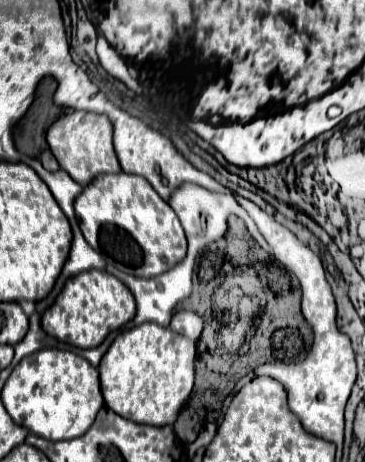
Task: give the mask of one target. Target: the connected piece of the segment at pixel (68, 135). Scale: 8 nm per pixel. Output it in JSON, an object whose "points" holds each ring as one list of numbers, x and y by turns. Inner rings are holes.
{"points":[[72,112,60,116,46,132,48,146,62,170,66,170,78,184,86,186,94,176,104,172,118,172,120,162,112,146,112,124,106,116,96,112]]}

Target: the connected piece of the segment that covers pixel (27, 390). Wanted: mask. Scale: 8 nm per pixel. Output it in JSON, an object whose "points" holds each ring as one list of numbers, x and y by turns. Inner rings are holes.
{"points":[[38,350,18,362,2,388,2,402,12,420,46,440,72,440,82,436,104,404,98,370,68,350]]}

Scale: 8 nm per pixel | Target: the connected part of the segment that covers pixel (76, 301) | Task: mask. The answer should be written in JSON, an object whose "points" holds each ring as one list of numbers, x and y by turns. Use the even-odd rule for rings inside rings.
{"points":[[90,270,70,278,54,304,42,314,42,330,78,348,96,348,110,332,134,318,134,296,106,270]]}

